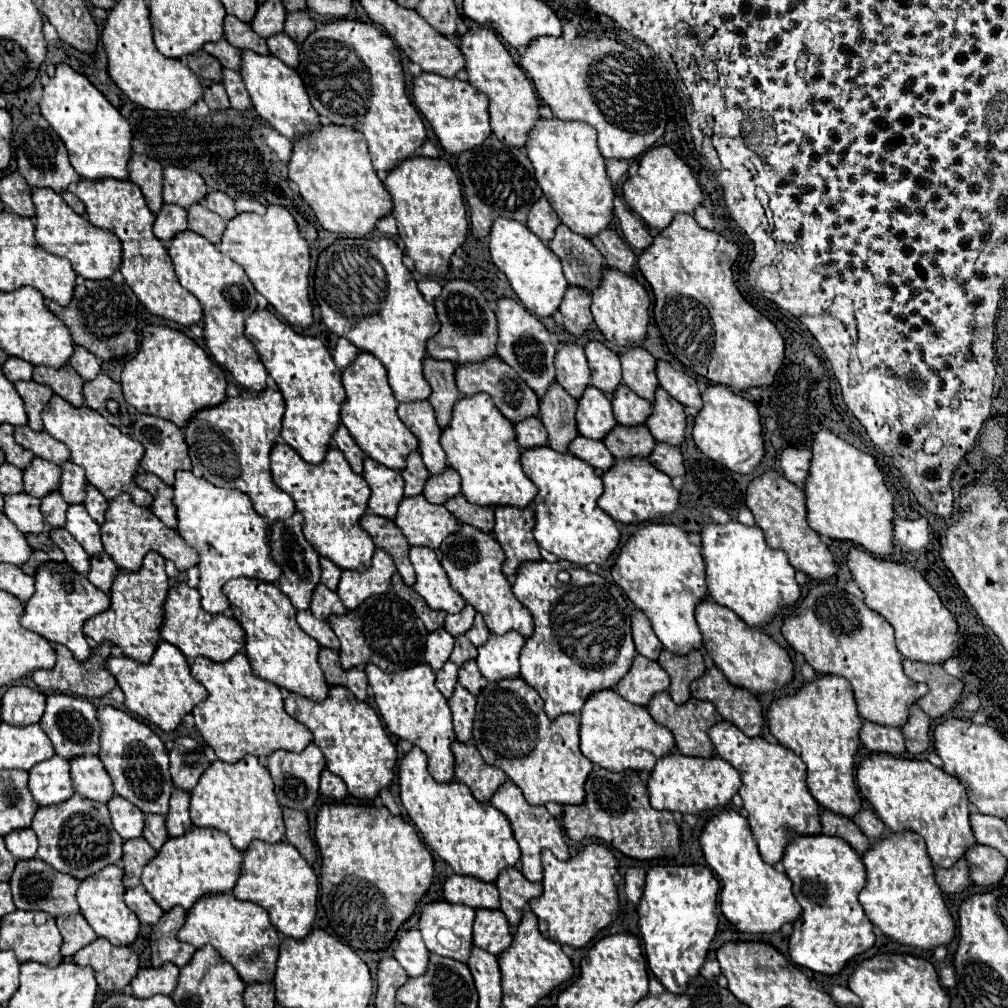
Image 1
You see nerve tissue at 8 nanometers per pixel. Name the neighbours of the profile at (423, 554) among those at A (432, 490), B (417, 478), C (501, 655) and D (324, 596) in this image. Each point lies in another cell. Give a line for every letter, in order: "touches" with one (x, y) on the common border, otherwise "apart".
A: apart
B: apart
C: apart
D: apart

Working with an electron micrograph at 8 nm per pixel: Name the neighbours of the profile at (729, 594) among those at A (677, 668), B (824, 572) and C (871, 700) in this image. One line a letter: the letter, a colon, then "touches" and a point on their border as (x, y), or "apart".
A: apart
B: touches (775, 548)
C: touches (791, 609)

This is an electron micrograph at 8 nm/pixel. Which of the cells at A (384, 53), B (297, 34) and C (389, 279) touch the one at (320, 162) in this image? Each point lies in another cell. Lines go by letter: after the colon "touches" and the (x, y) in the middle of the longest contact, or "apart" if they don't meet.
A: touches (363, 138)
B: apart
C: touches (359, 237)

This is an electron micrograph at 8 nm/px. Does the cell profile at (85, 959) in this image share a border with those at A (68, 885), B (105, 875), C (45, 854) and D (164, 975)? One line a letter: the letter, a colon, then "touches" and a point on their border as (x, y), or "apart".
A: apart
B: touches (113, 943)
C: apart
D: touches (135, 977)

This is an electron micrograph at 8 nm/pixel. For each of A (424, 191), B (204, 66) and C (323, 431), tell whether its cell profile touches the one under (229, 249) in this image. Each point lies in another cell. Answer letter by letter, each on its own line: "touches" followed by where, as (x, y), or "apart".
A: apart
B: apart
C: touches (282, 318)

